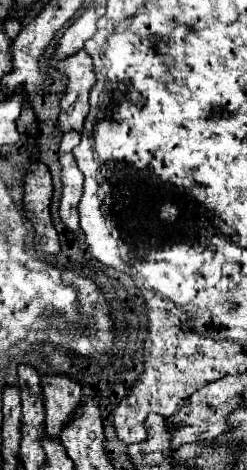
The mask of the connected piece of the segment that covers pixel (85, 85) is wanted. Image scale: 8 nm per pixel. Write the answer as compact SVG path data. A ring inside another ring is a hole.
M80 50L76 56L62 60L56 68L60 74L68 78L66 90L60 98L58 128L62 132L70 132L70 130L80 132L90 108L88 94L96 80L96 74L92 70L92 58L84 50Z

